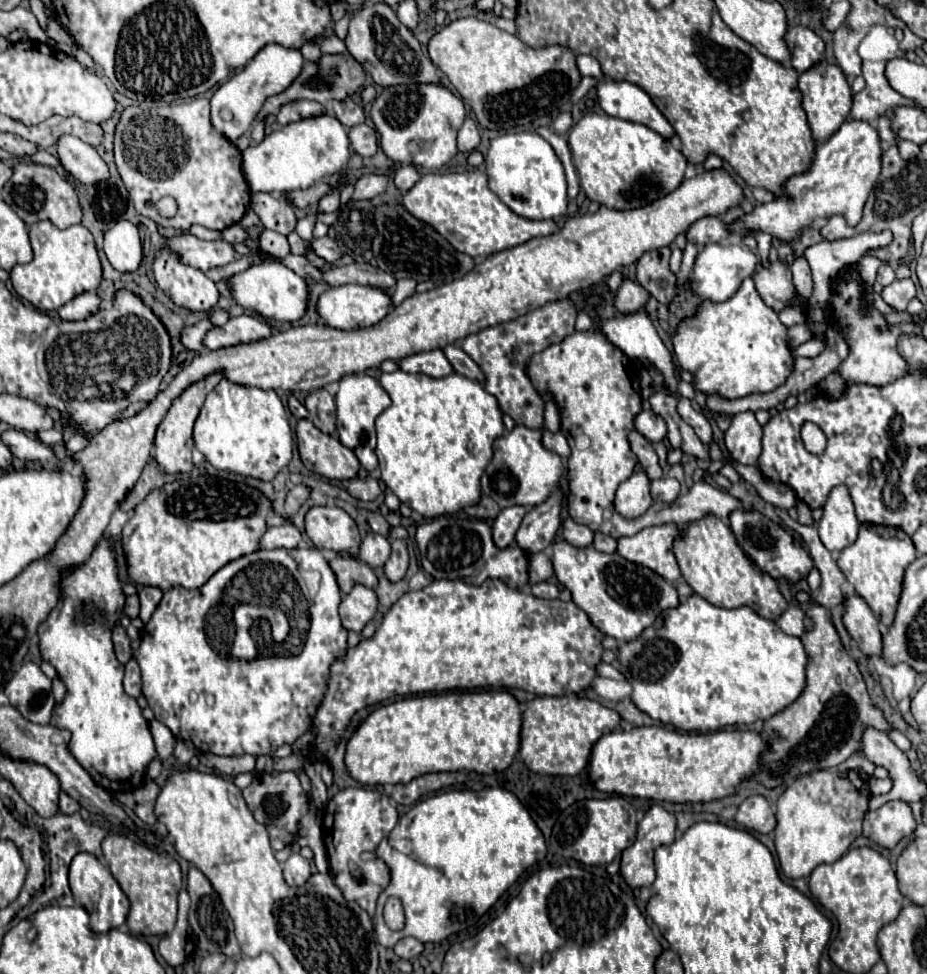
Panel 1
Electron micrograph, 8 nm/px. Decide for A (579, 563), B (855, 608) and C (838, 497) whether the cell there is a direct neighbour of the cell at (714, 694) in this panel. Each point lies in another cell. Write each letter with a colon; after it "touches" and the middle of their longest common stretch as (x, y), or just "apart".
A: touches (652, 625)
B: apart
C: apart

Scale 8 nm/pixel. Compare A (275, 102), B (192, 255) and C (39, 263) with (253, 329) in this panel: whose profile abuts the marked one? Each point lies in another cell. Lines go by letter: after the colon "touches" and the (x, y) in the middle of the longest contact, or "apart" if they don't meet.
A: apart
B: apart
C: apart

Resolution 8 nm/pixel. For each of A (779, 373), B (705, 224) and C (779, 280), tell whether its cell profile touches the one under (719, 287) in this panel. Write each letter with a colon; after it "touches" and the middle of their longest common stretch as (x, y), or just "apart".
A: touches (731, 296)
B: touches (710, 243)
C: touches (755, 268)

